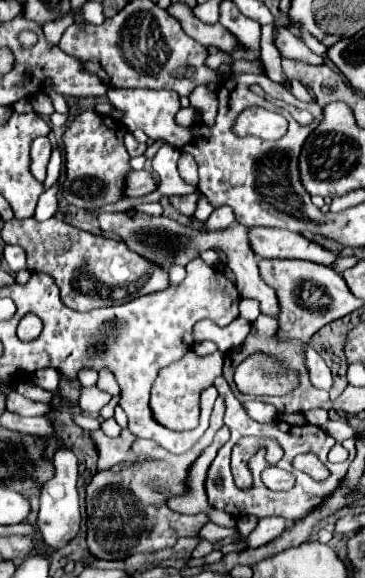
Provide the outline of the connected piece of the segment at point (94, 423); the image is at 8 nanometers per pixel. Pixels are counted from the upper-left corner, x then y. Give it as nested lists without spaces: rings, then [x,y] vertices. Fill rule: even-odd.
[[[83,413],[73,414],[73,419],[83,429],[94,431],[100,428],[100,421],[98,419],[85,416]]]

